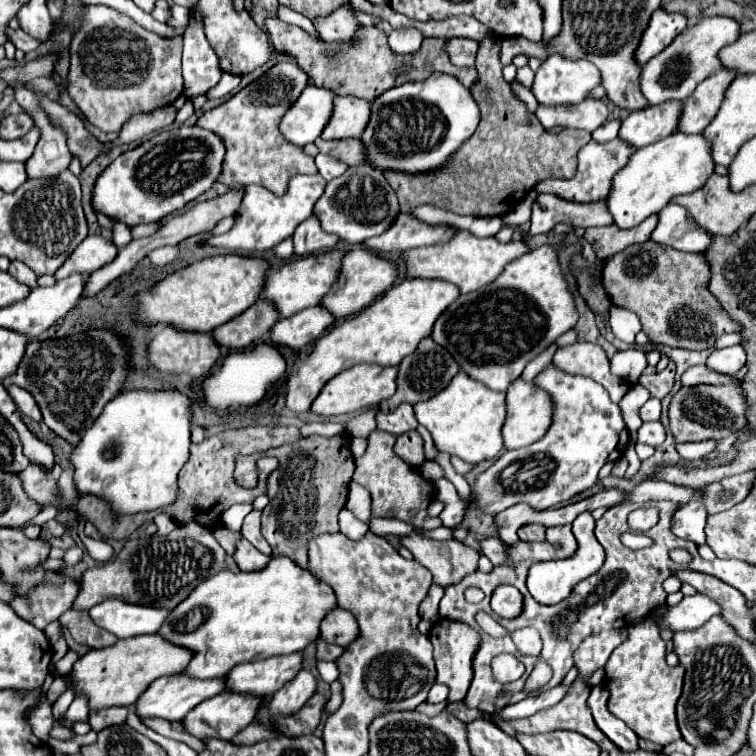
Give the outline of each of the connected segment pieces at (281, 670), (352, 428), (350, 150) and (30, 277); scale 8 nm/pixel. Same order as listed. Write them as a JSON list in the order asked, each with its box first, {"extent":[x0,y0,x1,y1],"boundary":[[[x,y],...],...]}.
[{"extent":[226,653,302,697],"boundary":[[[302,653],[250,661],[234,667],[226,677],[226,689],[234,693],[252,693],[272,697],[286,681],[302,669]]]},{"extent":[348,409,376,437],"boundary":[[[368,409],[360,415],[356,415],[350,423],[348,423],[348,433],[354,437],[368,437],[368,433],[372,433],[376,429],[376,409]]]},{"extent":[314,139,366,167],"boundary":[[[342,139],[342,141],[314,141],[320,149],[320,153],[334,155],[336,159],[344,161],[350,167],[358,167],[366,163],[366,145],[362,145],[362,139]]]},{"extent":[8,261,38,289],"boundary":[[[10,261],[8,273],[10,273],[16,281],[20,281],[20,283],[32,287],[32,289],[38,287],[38,283],[36,283],[36,273],[30,271],[30,269],[28,269],[24,263],[20,263],[20,261]]]}]

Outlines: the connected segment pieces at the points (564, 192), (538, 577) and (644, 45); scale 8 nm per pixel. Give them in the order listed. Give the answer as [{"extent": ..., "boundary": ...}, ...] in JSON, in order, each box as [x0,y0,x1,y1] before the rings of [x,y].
[{"extent":[536,137,634,203],"boundary":[[[616,137],[614,141],[608,141],[608,143],[590,141],[578,153],[578,169],[576,169],[576,175],[572,179],[546,179],[546,181],[540,181],[536,185],[536,191],[538,193],[554,193],[558,197],[564,197],[564,199],[576,201],[576,203],[598,201],[598,199],[606,197],[610,193],[612,177],[628,163],[632,151],[634,149],[630,149],[630,145],[626,145],[626,141],[622,141],[620,137]]]},{"extent":[528,513,604,605],"boundary":[[[582,513],[574,519],[572,523],[572,533],[576,535],[578,541],[578,551],[564,561],[548,561],[548,563],[536,563],[530,573],[528,573],[528,591],[530,595],[542,603],[542,605],[554,605],[558,601],[564,601],[570,595],[570,589],[584,577],[594,575],[602,563],[604,563],[604,549],[598,543],[598,539],[594,537],[594,517],[590,513]]]},{"extent":[636,9,688,65],"boundary":[[[664,9],[654,11],[646,33],[642,35],[642,41],[636,49],[636,61],[644,65],[648,59],[666,49],[670,41],[674,41],[674,37],[686,29],[686,23],[688,17],[684,13],[668,13]]]}]

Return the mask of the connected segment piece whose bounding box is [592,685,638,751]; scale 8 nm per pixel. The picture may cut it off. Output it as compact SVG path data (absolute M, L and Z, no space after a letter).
M602 685L594 687L594 709L592 709L594 721L610 737L610 741L614 741L620 749L636 751L638 749L638 735L608 711L606 701L608 701L608 691L604 691Z

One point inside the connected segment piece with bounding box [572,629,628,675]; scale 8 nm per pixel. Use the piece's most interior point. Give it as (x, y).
(593, 653)

